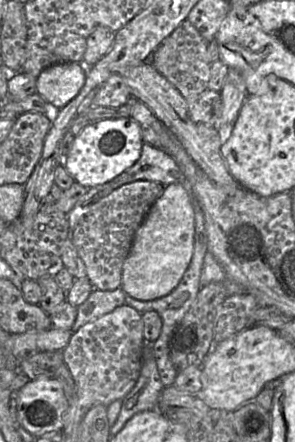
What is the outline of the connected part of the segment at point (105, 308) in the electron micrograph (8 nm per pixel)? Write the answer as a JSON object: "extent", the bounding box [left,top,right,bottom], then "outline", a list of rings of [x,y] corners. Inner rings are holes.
{"extent":[71,287,126,332],"outline":[[[122,287],[114,290],[94,289],[84,303],[77,307],[78,315],[71,330],[76,332],[88,322],[112,312],[115,308],[125,304],[125,302],[126,293]]]}

